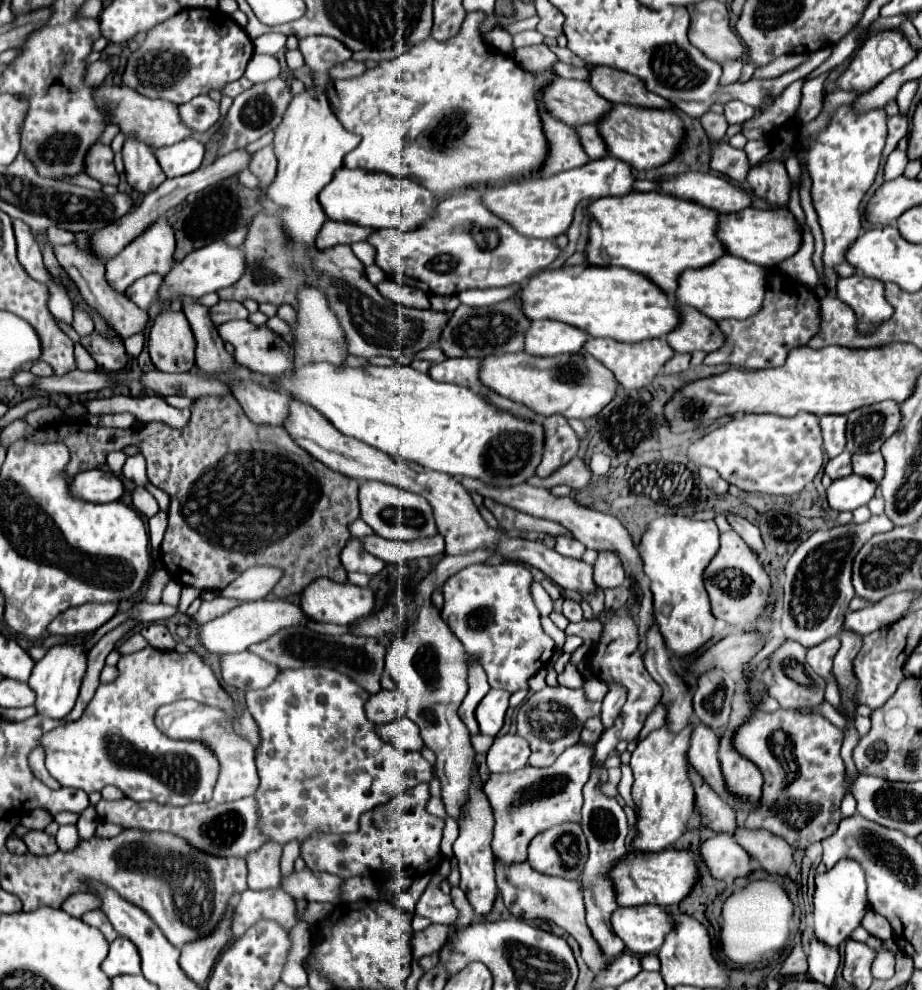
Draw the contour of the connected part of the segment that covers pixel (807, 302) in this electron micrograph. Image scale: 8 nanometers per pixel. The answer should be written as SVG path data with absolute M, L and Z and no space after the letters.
M768 269L764 307L744 321L720 319L716 323L724 333L726 343L724 347L720 347L720 351L712 351L706 355L706 365L728 363L742 369L778 367L784 363L790 349L806 345L820 331L820 301L814 289L794 281L788 275L782 275L780 269Z

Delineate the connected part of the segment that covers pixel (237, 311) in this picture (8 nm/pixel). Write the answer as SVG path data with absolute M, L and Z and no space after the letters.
M218 301L214 307L210 307L210 319L216 325L222 325L232 319L248 319L248 311L238 301Z

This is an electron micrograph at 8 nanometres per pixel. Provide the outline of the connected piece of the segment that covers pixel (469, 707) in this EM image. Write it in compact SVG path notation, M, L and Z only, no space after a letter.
M470 655L466 665L468 665L468 693L466 693L466 697L458 709L458 715L464 721L464 725L468 727L470 735L474 735L474 733L478 733L474 709L478 707L482 697L490 691L490 685L486 681L486 673L480 667L480 659L476 659L476 655Z

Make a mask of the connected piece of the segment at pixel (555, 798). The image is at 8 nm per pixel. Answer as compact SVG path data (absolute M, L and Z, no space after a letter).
M584 743L566 749L552 767L536 769L536 767L522 767L514 773L492 773L490 779L484 783L484 793L490 799L494 811L494 841L492 851L502 865L522 863L526 861L528 843L544 829L564 821L580 821L582 809L582 787L590 775L590 759L592 749Z

